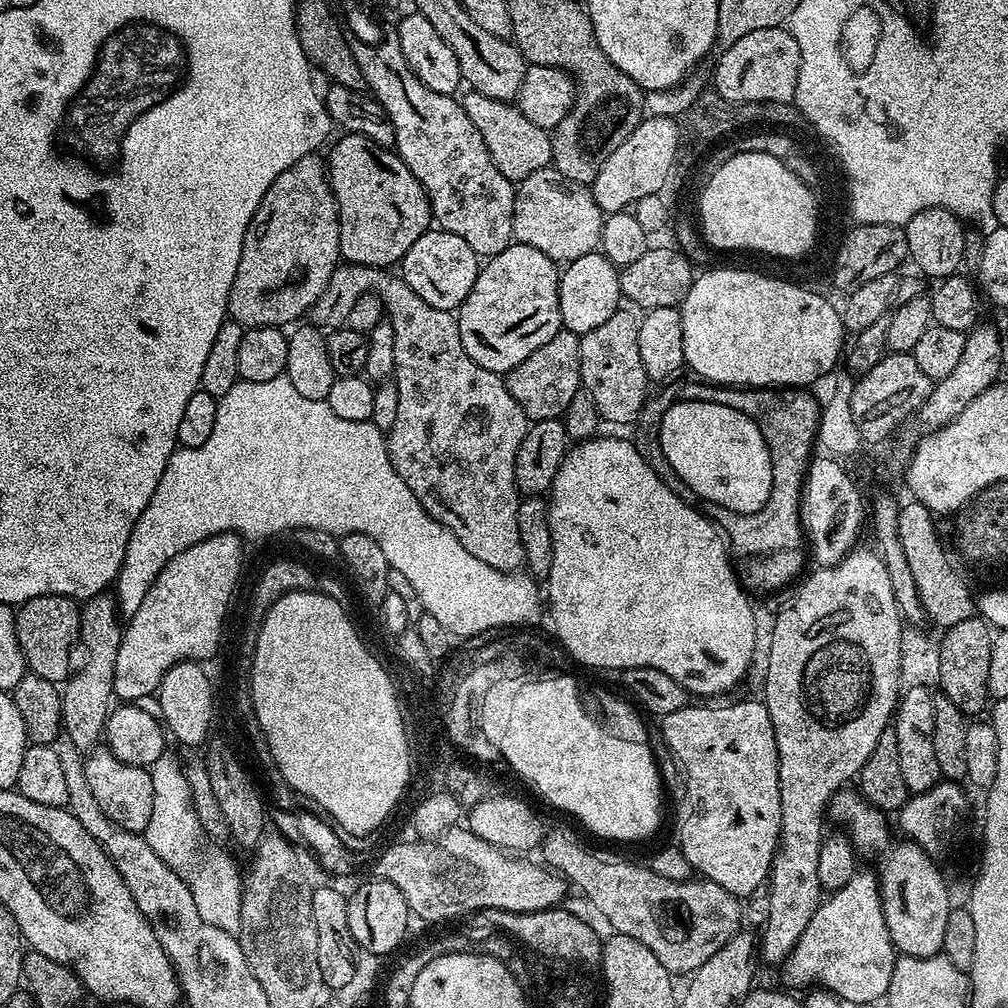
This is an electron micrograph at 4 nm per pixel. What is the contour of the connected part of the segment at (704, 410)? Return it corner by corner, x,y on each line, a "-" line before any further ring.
677,399
676,404
660,417
659,436
660,452
665,462
676,471
675,479
690,486
699,499
708,499
738,514
748,515
764,510
772,493
772,456
760,426
746,414
721,404

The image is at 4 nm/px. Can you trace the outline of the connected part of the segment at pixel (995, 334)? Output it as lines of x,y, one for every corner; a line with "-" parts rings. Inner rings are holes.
985,322
977,323
976,327
964,337
964,346
962,348
962,359
958,366
954,366
951,374
946,374
946,378
935,381
930,398
921,406
918,418
924,422
925,429
935,430
949,424
978,394
982,394
991,384
997,383
1001,379
1000,363
1004,360
1004,344
1000,341
1000,332
996,328
991,328

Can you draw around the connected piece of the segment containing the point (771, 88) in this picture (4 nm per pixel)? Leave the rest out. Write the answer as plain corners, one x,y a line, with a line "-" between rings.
787,27
754,30
723,49
714,74
714,90
732,104
782,103
796,95
794,77
800,69
798,42

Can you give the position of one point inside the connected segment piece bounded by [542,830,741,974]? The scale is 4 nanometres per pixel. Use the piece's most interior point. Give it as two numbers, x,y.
683,922

